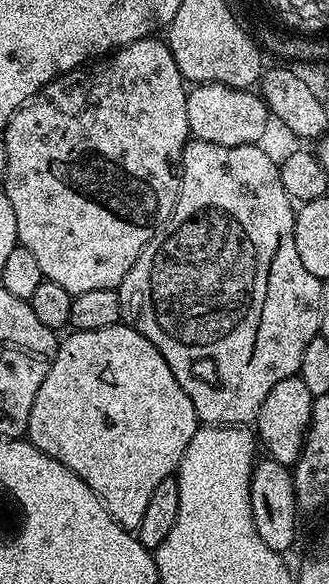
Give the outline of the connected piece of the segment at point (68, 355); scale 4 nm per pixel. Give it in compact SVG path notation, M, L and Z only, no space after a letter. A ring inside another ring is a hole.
M120 322L113 326L105 326L105 330L72 331L70 335L58 341L53 366L49 366L49 374L45 374L45 382L41 382L41 390L37 390L37 398L33 398L33 410L29 410L26 439L31 441L32 448L41 450L49 458L61 462L69 470L73 470L77 478L84 480L119 525L128 530L137 530L141 526L141 518L145 515L145 510L149 507L149 498L153 495L153 490L157 490L160 482L172 479L176 475L181 458L193 438L195 429L200 427L201 421L193 410L193 402L189 394L185 394L185 390L181 390L181 382L173 378L173 370L169 370L169 362L165 362L157 346L153 346L149 338L137 334L137 330Z

